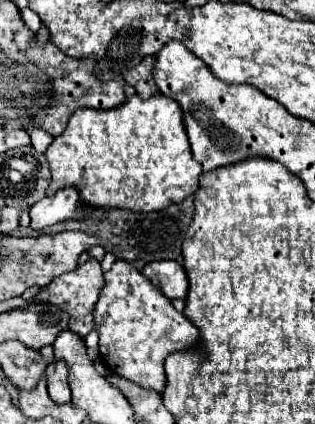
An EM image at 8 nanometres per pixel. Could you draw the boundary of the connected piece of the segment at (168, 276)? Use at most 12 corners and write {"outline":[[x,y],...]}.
{"outline":[[152,261],[142,273],[168,297],[184,299],[178,261]]}

